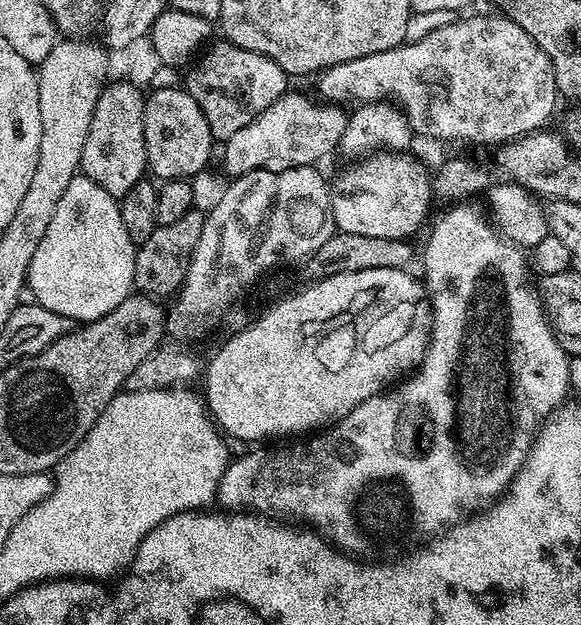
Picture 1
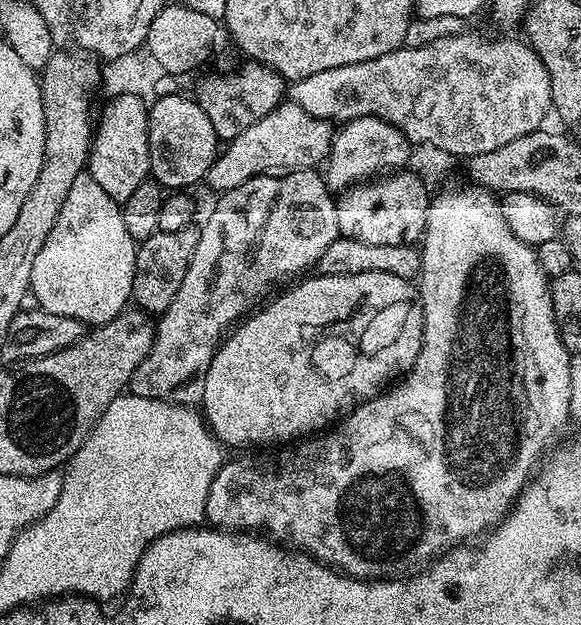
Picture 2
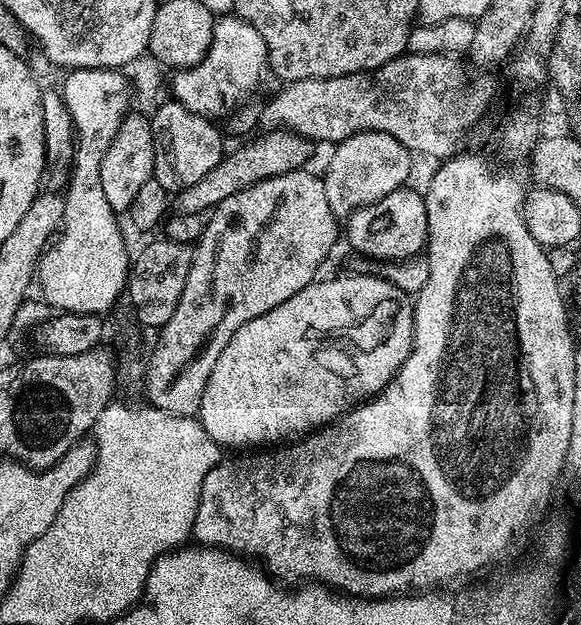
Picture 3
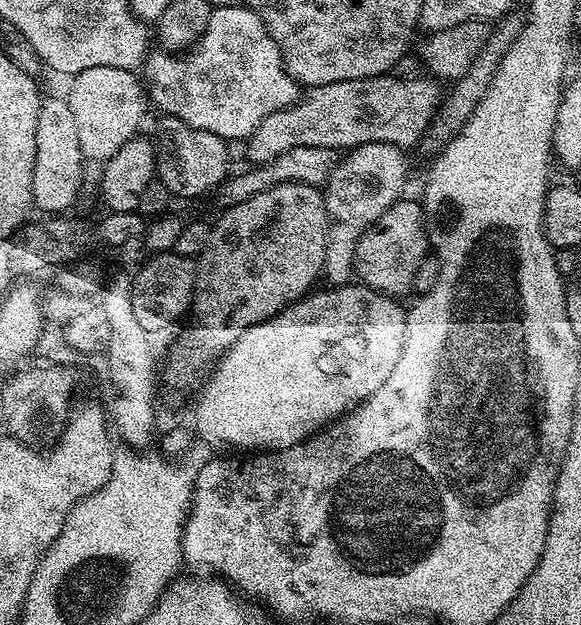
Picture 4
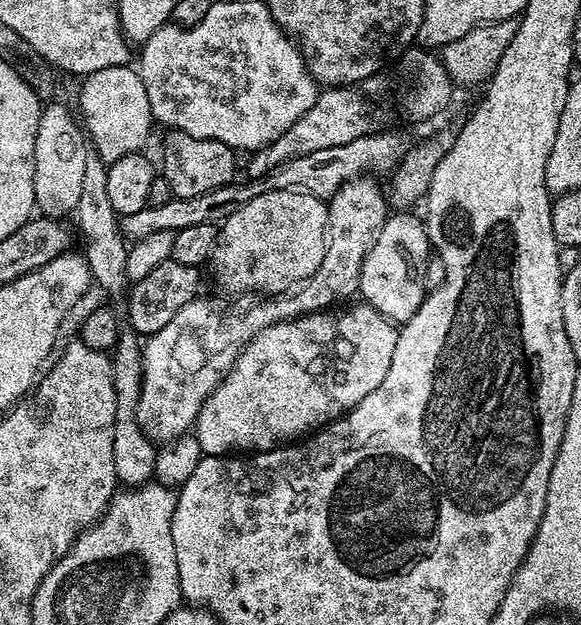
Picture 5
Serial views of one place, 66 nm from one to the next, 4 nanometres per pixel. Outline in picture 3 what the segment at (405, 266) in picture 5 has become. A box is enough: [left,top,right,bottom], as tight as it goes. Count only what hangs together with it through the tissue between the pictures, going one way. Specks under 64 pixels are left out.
[347,186,428,262]

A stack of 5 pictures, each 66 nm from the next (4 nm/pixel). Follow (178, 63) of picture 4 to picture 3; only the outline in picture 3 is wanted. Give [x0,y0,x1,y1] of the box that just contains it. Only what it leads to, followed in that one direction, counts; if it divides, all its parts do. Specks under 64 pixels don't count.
[171,16,270,117]

